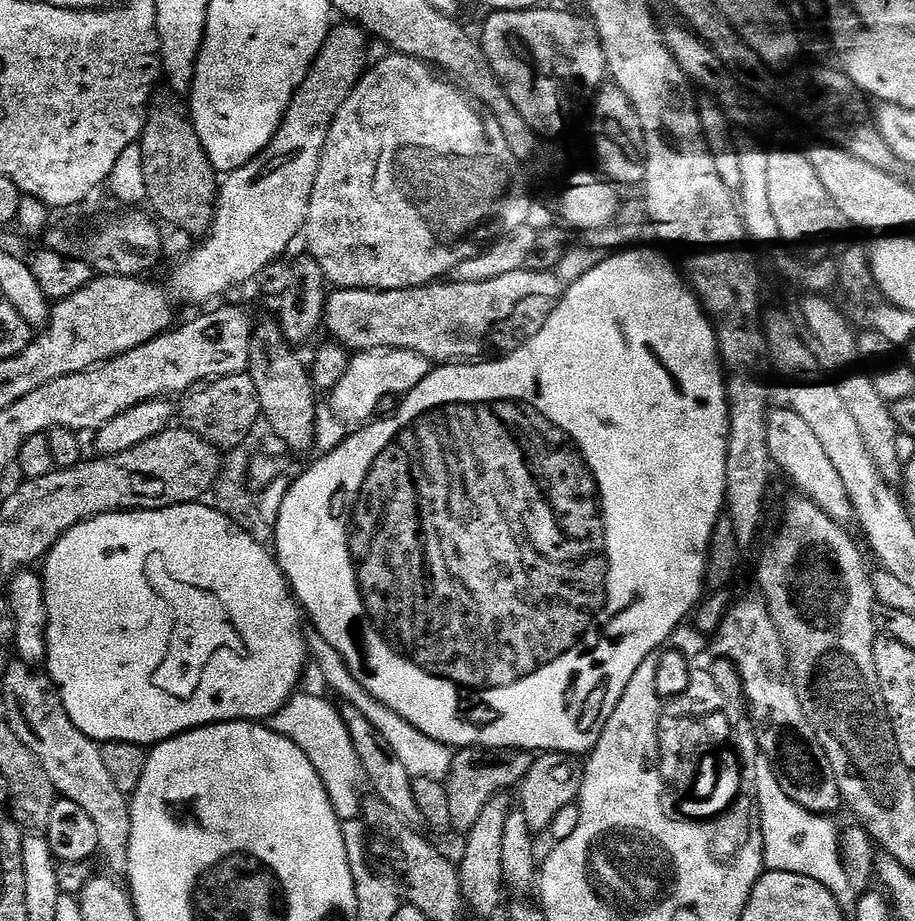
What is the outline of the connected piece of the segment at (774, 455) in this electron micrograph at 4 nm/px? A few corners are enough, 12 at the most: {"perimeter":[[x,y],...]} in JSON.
{"perimeter":[[773,407],[766,446],[803,497],[853,523],[838,470],[792,407]]}

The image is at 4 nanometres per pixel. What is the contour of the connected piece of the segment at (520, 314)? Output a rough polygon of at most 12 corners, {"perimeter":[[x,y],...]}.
{"perimeter":[[555,271],[338,288],[329,337],[440,366],[513,352],[564,297]]}

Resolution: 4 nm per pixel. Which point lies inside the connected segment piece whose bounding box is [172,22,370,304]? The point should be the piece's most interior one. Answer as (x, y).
(262, 207)

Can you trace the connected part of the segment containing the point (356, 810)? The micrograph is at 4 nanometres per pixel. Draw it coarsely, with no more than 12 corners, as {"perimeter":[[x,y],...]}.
{"perimeter":[[304,691],[267,727],[318,770],[340,821],[366,781],[337,705]]}

